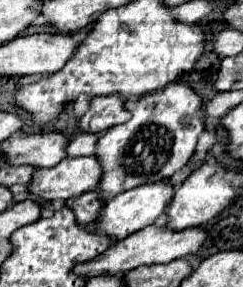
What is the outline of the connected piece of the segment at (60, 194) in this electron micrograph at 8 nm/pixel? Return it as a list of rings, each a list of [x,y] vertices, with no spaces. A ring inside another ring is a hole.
[[[98,157],[64,159],[56,167],[36,169],[28,189],[46,201],[74,199],[86,191],[94,191],[102,179]]]

